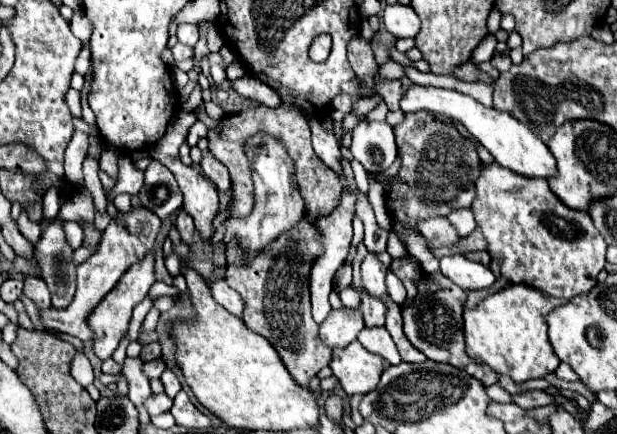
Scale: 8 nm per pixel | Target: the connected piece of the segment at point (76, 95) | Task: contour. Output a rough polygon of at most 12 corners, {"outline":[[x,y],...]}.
{"outline":[[69,89],[65,103],[75,117],[81,117],[81,93]]}

